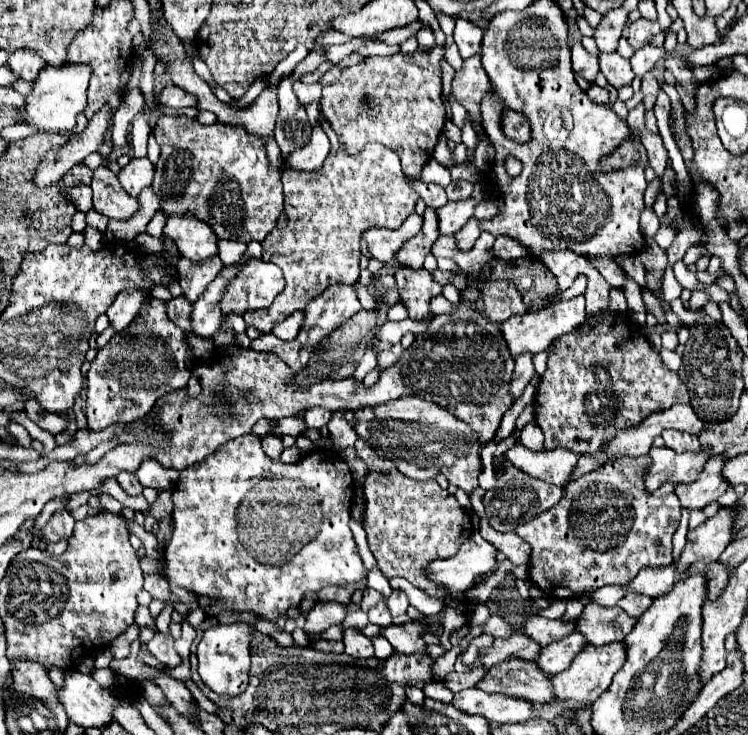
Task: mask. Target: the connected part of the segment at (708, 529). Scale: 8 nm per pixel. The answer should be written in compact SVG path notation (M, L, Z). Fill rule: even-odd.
M722 508L718 516L690 530L686 536L686 546L678 558L676 570L682 574L690 564L700 558L716 560L724 552L724 546L732 540L732 510Z

